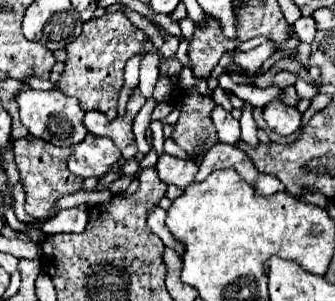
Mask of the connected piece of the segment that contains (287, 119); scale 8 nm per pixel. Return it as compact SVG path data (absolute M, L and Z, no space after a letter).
M272 100L268 106L264 106L264 120L266 120L268 128L274 130L276 134L290 136L300 128L302 114L292 106L286 106L278 100Z

